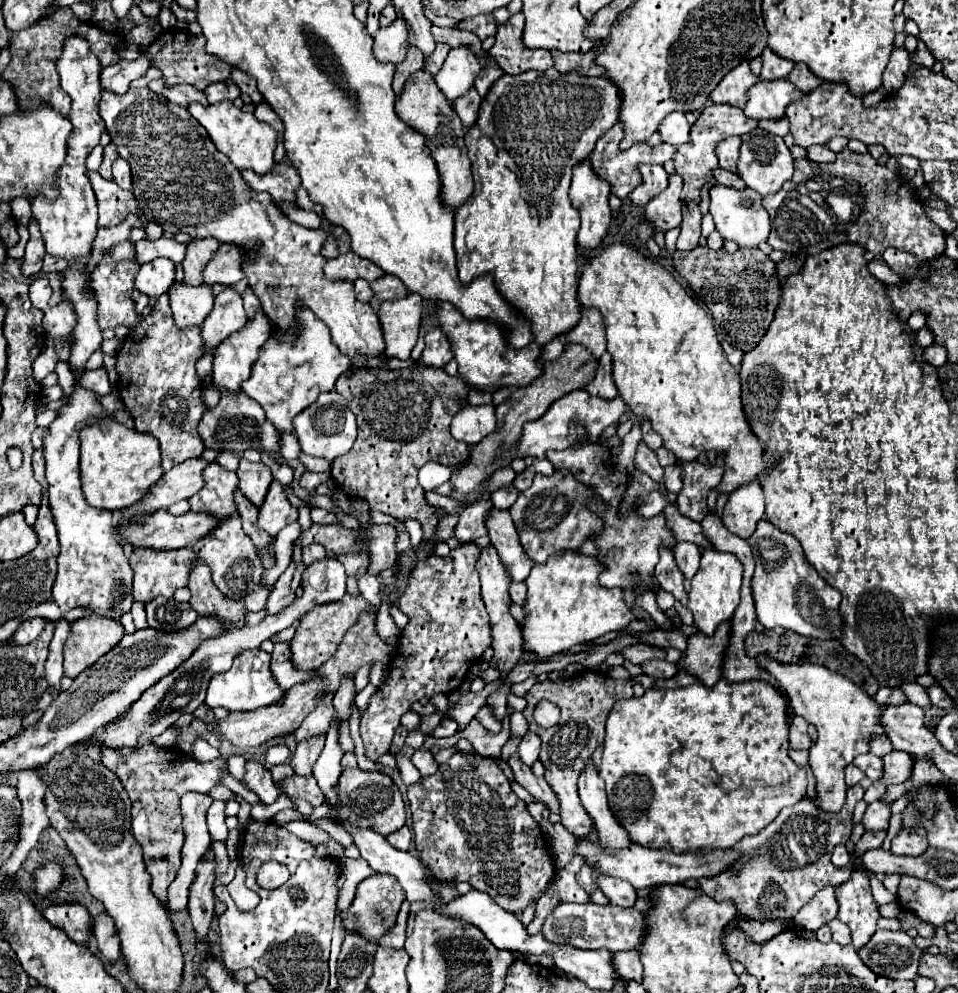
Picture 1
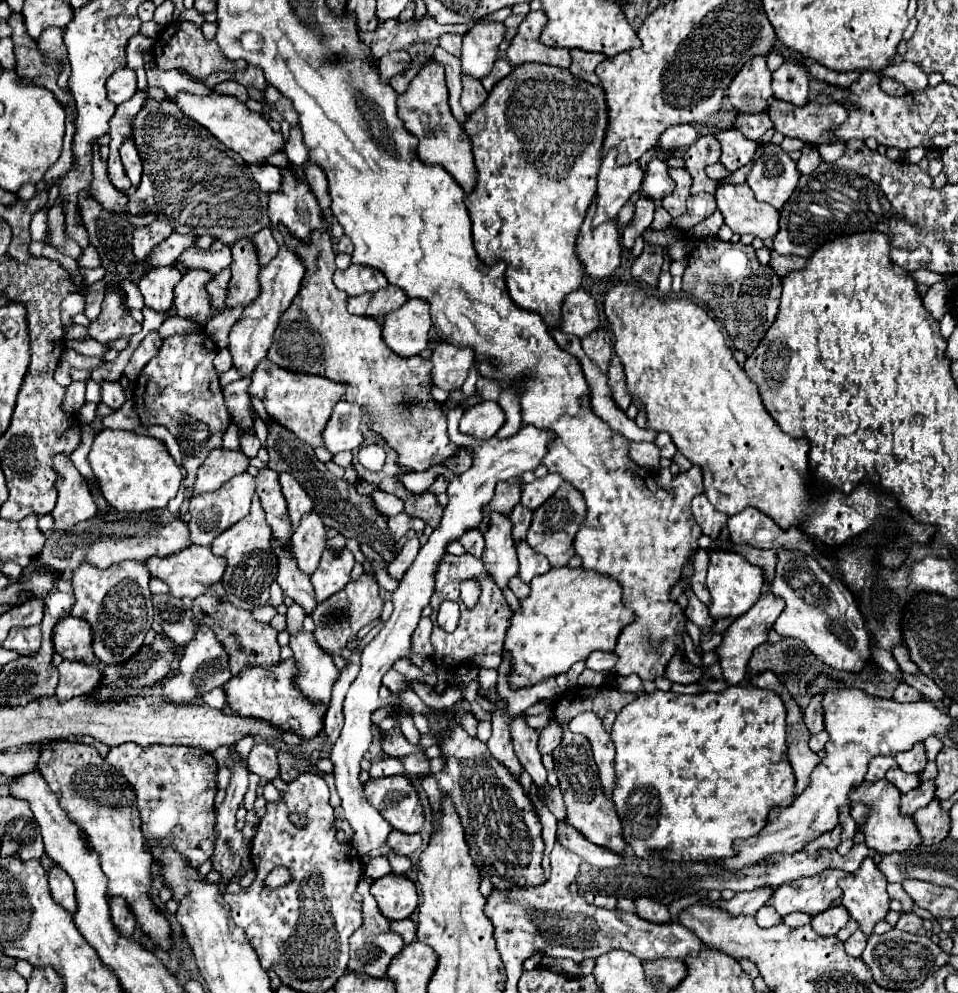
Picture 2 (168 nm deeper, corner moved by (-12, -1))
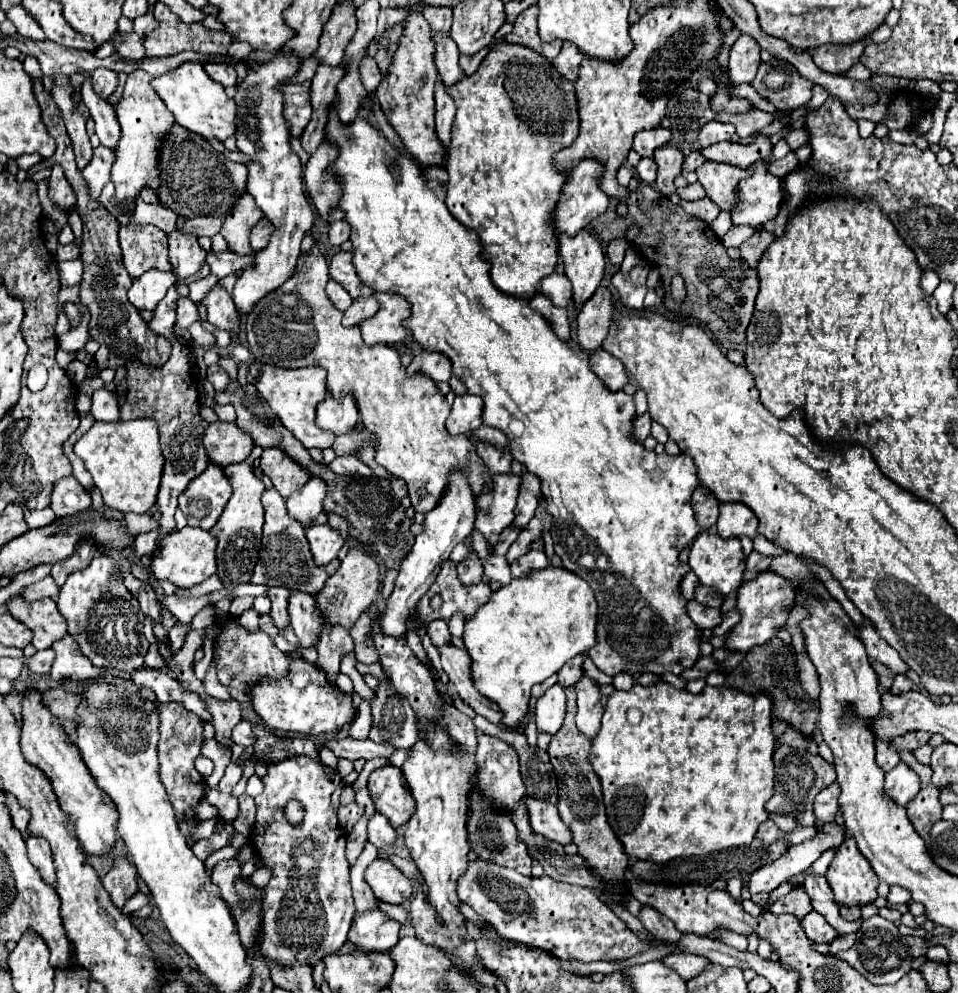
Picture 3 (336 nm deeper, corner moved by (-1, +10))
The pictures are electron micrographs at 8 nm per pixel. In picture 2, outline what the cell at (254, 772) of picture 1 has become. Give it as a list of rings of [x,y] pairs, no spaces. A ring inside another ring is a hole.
[[[258,741],[252,747],[246,763],[248,763],[248,769],[262,779],[262,783],[274,781],[278,777],[278,759],[276,759],[276,749],[272,743]]]

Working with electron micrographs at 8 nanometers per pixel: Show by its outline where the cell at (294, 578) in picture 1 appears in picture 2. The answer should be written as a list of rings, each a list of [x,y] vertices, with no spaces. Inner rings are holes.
[[[314,511],[306,513],[292,535],[292,551],[298,561],[298,567],[304,573],[310,575],[316,571],[320,555],[326,549],[326,541],[328,541],[326,525],[320,521],[320,517]]]

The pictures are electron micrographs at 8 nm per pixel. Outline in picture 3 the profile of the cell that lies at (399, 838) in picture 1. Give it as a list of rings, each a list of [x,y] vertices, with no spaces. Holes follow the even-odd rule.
[[[381,814],[371,816],[369,826],[367,826],[367,832],[369,832],[369,842],[371,842],[375,848],[389,848],[389,846],[397,840],[395,828],[393,828],[393,826],[387,822],[387,818],[381,816]]]

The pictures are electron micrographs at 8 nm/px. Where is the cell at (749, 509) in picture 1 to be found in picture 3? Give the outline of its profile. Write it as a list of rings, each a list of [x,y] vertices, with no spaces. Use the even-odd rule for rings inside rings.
[[[741,502],[721,504],[721,514],[717,520],[717,534],[721,538],[731,538],[731,536],[753,538],[757,534],[757,526],[759,526],[757,516],[745,504]]]

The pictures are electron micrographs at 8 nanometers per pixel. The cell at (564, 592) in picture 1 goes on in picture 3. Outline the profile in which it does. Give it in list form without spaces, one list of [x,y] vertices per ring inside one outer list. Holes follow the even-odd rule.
[[[547,566],[545,570],[535,570],[525,578],[515,578],[511,584],[501,586],[493,592],[491,600],[471,618],[465,620],[465,636],[463,642],[473,660],[471,676],[475,680],[477,690],[499,704],[503,710],[505,726],[521,726],[521,720],[527,712],[531,686],[543,682],[553,672],[561,670],[561,666],[573,656],[587,652],[595,644],[595,628],[597,628],[597,600],[593,598],[591,586],[577,578],[577,574],[555,566]]]

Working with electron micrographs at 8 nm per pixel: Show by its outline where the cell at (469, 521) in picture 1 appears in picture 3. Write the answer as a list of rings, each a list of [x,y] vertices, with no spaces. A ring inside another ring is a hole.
[[[477,444],[477,454],[481,456],[483,464],[489,468],[489,474],[513,474],[511,472],[511,454],[507,450],[489,446],[489,444]]]

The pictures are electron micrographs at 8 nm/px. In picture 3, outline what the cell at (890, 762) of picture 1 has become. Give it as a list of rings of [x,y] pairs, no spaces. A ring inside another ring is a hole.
[[[909,732],[909,734],[905,734],[905,736],[895,738],[895,740],[891,742],[891,746],[893,746],[897,752],[901,752],[901,750],[911,750],[911,752],[913,752],[915,748],[927,744],[929,738],[931,738],[929,732]]]

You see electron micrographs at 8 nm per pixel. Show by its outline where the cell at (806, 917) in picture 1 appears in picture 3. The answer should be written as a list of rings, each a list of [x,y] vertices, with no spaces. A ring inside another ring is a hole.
[[[811,910],[811,912],[803,918],[801,926],[803,926],[805,934],[809,934],[809,938],[811,938],[813,942],[831,942],[831,940],[837,936],[835,928],[825,920],[825,916],[819,914],[819,912],[815,912],[815,910]]]

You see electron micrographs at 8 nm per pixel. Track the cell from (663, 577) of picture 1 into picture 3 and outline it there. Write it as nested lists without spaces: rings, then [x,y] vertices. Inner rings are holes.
[[[689,600],[685,606],[689,618],[699,626],[699,628],[715,628],[717,624],[721,624],[721,612],[719,608],[709,608],[703,606],[695,600]]]

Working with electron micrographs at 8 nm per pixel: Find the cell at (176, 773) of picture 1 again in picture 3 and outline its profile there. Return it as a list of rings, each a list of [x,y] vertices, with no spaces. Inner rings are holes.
[[[161,704],[161,738],[157,744],[157,754],[159,754],[159,778],[167,790],[169,802],[173,804],[175,818],[179,822],[179,830],[185,838],[195,836],[197,826],[201,820],[197,816],[187,816],[187,810],[195,810],[199,802],[203,800],[205,792],[205,780],[195,768],[195,758],[201,754],[201,744],[203,744],[203,722],[199,716],[193,712],[185,710],[181,704]]]

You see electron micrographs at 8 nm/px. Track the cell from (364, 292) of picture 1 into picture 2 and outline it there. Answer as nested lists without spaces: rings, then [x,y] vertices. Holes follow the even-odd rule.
[[[364,293],[364,295],[360,295],[360,297],[350,297],[348,299],[348,311],[352,313],[352,315],[364,315],[364,309],[368,307],[368,301],[370,301],[370,293]]]

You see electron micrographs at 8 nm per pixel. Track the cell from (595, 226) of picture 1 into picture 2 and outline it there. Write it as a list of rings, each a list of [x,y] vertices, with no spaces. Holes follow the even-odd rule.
[[[592,205],[584,217],[580,235],[576,239],[576,255],[584,265],[584,271],[592,279],[602,281],[618,269],[622,245],[620,245],[620,233],[614,221],[608,221],[596,229],[590,227],[594,211],[596,209]]]

